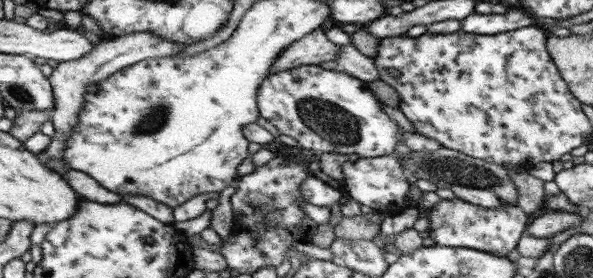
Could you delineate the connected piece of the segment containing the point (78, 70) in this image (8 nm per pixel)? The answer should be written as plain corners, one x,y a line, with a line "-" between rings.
137,31
122,35
121,37
101,39
83,57
58,62
56,67
52,69
49,77
53,96
50,121
53,125
54,133
50,137
48,146
35,155
36,158
45,166
50,165
52,161
62,160
66,139
68,135
71,135
72,127
76,126
80,109
83,107
82,95
85,93
85,85
88,83
98,84
107,76
120,69
129,67
144,59
153,59
175,54
183,47
185,45
182,45
182,43
169,41
168,39
164,39
164,37
153,35
148,31

